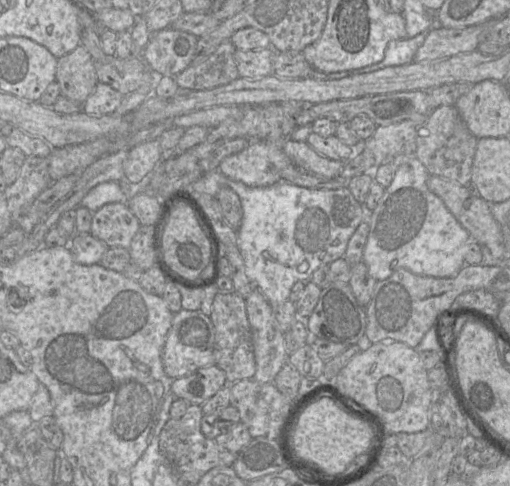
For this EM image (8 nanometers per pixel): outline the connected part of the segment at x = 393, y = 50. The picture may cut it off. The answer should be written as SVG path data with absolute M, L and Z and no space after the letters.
M429 30L424 31L413 38L404 38L389 42L385 50L385 56L379 63L363 68L336 72L328 75L328 80L337 80L348 76L374 72L385 67L406 65L414 61L415 54L423 44Z

